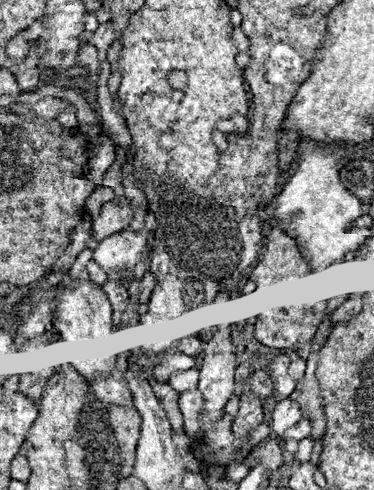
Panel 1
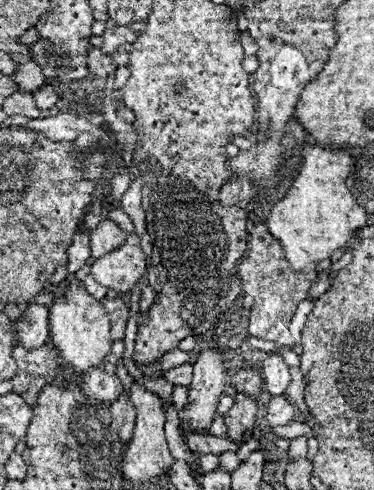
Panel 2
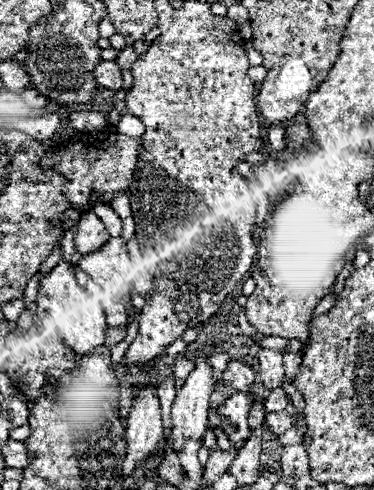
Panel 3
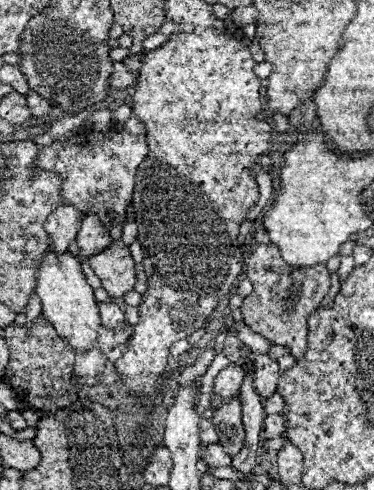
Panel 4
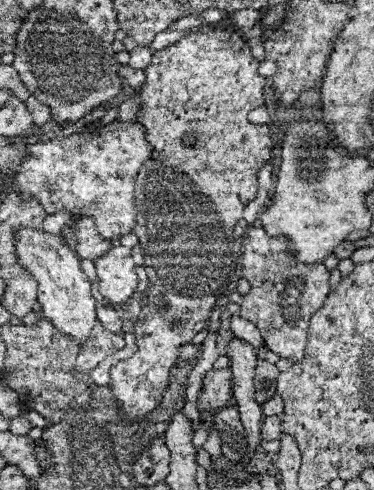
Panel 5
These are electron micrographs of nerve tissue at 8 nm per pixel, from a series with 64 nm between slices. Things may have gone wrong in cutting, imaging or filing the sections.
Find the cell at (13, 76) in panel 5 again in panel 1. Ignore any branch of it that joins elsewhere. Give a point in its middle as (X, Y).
(18, 48)

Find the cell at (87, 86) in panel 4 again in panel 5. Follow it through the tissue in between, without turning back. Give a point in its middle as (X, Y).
(64, 54)

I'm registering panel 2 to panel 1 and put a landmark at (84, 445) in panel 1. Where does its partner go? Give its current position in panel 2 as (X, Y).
(79, 442)

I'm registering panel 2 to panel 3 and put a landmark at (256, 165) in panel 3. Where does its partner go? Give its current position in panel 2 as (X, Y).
(252, 153)

